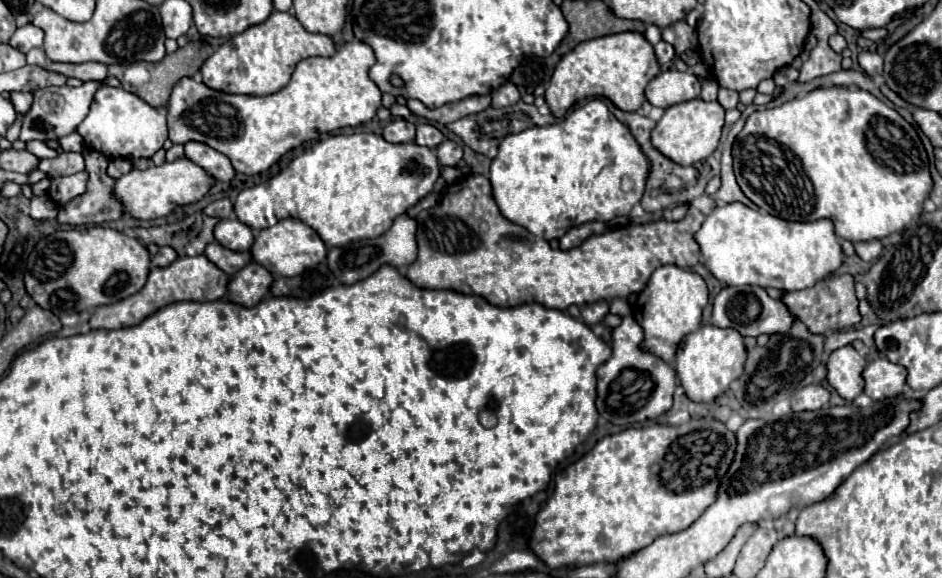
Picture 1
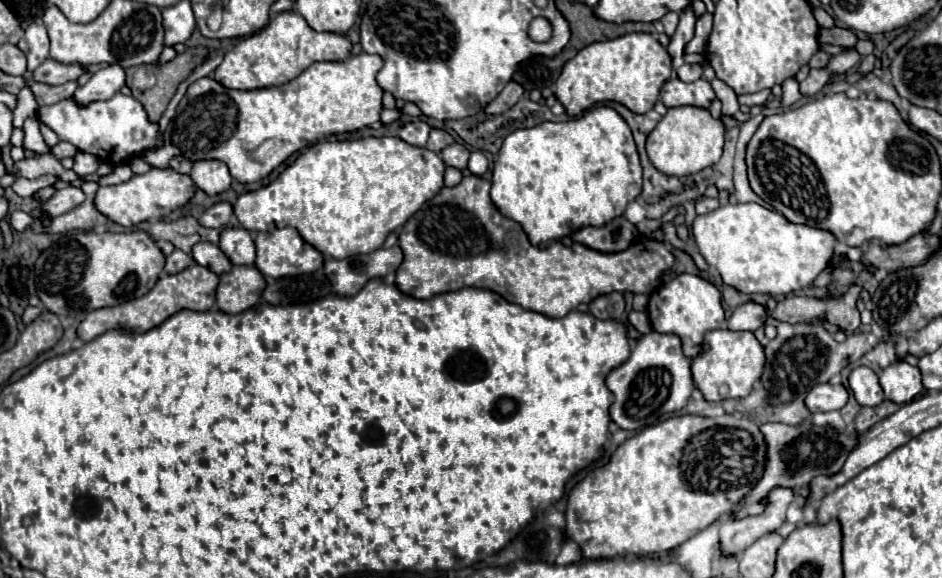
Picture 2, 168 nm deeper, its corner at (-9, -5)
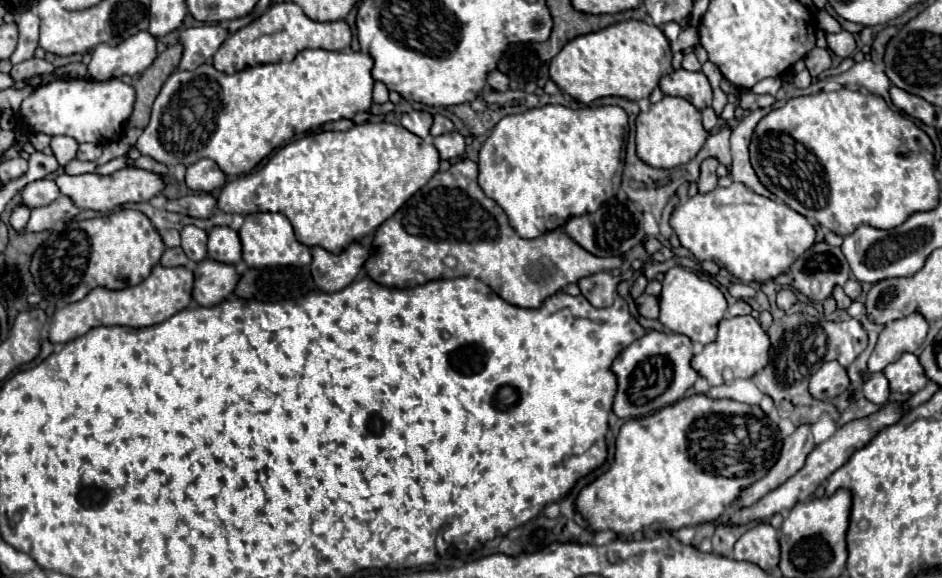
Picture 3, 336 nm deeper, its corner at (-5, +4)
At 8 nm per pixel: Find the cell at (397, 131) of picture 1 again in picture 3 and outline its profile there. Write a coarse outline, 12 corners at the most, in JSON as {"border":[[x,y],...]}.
{"border":[[412,111],[402,115],[402,127],[430,141],[432,113]]}

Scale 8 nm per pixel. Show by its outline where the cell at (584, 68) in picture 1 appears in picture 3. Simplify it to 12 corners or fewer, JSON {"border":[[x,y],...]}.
{"border":[[630,19],[568,41],[550,79],[586,105],[650,97],[670,61]]}

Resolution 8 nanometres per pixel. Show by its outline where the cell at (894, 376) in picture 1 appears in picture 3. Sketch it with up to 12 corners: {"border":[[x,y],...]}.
{"border":[[914,353],[884,369],[890,389],[912,395],[926,387]]}

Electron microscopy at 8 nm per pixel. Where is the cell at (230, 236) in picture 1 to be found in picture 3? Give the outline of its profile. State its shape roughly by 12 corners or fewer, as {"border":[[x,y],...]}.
{"border":[[230,227],[208,233],[208,259],[240,263],[240,237]]}

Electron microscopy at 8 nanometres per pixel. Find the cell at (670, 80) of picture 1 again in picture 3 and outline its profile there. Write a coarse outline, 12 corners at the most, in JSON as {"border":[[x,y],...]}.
{"border":[[672,71],[660,81],[664,95],[690,101],[698,111],[712,105],[704,73]]}

